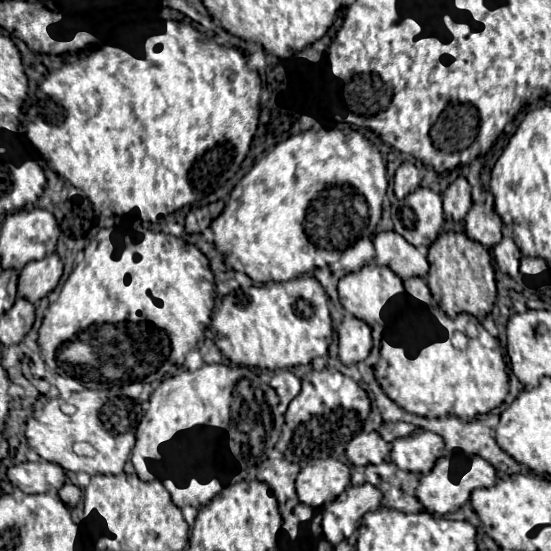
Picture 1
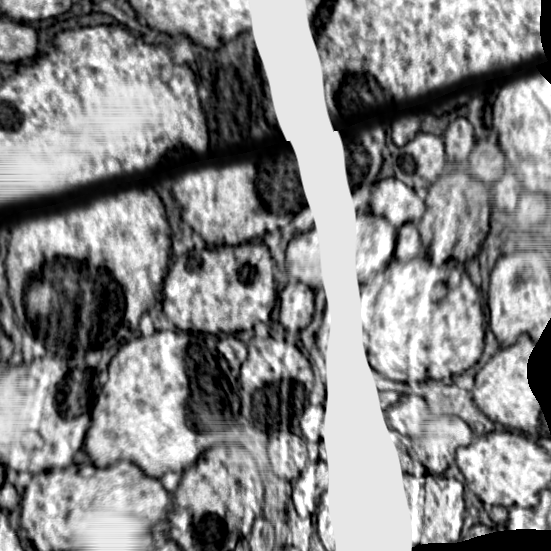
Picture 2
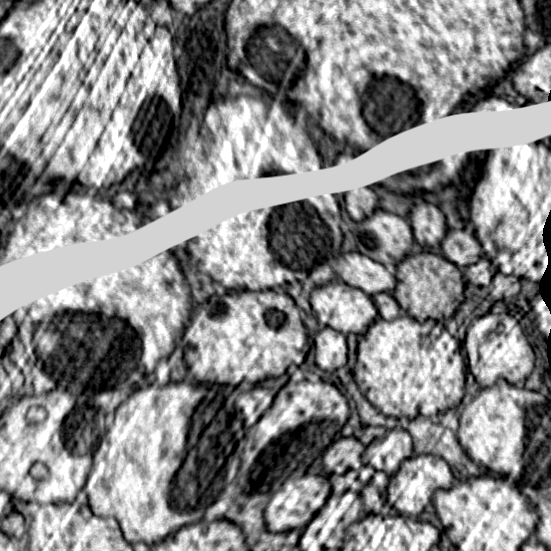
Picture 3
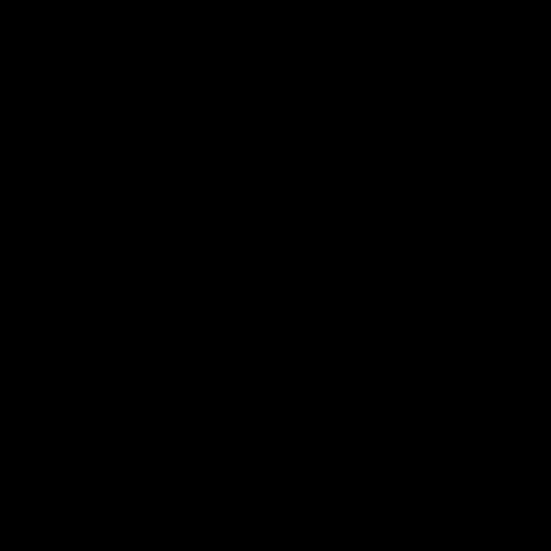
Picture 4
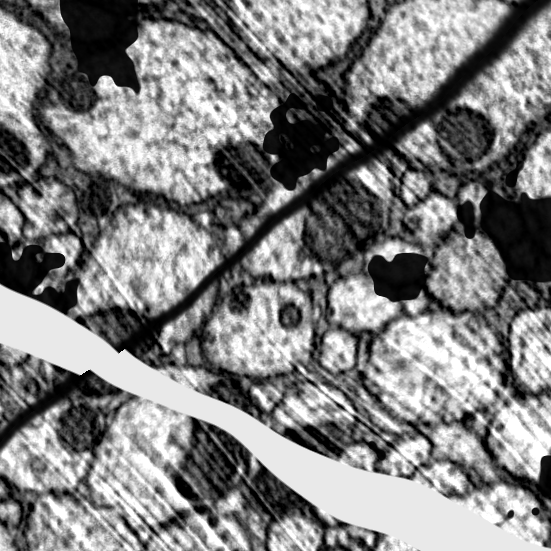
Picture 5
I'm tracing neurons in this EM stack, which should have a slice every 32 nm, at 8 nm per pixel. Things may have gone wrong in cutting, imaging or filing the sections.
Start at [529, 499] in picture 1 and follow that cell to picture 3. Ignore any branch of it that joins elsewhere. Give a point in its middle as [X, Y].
[485, 518]

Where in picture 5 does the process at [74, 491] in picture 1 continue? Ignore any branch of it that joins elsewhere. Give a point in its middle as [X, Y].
[10, 512]

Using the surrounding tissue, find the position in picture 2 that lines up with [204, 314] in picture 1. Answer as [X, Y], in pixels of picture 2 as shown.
[156, 274]

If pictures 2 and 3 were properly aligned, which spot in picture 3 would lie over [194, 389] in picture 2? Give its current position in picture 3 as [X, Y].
[189, 460]

